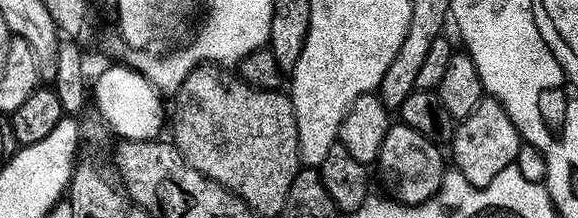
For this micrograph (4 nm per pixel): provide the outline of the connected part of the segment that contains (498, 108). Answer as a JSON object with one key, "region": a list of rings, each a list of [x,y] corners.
{"region":[[[484,96],[477,108],[473,108],[473,112],[469,112],[469,116],[465,116],[456,125],[449,151],[451,150],[451,158],[455,161],[452,162],[454,169],[459,170],[471,186],[485,188],[485,184],[490,184],[500,172],[505,172],[505,168],[516,165],[515,157],[519,154],[519,146],[521,147],[519,130],[513,120],[509,120],[509,112],[505,112],[497,99]]]}

